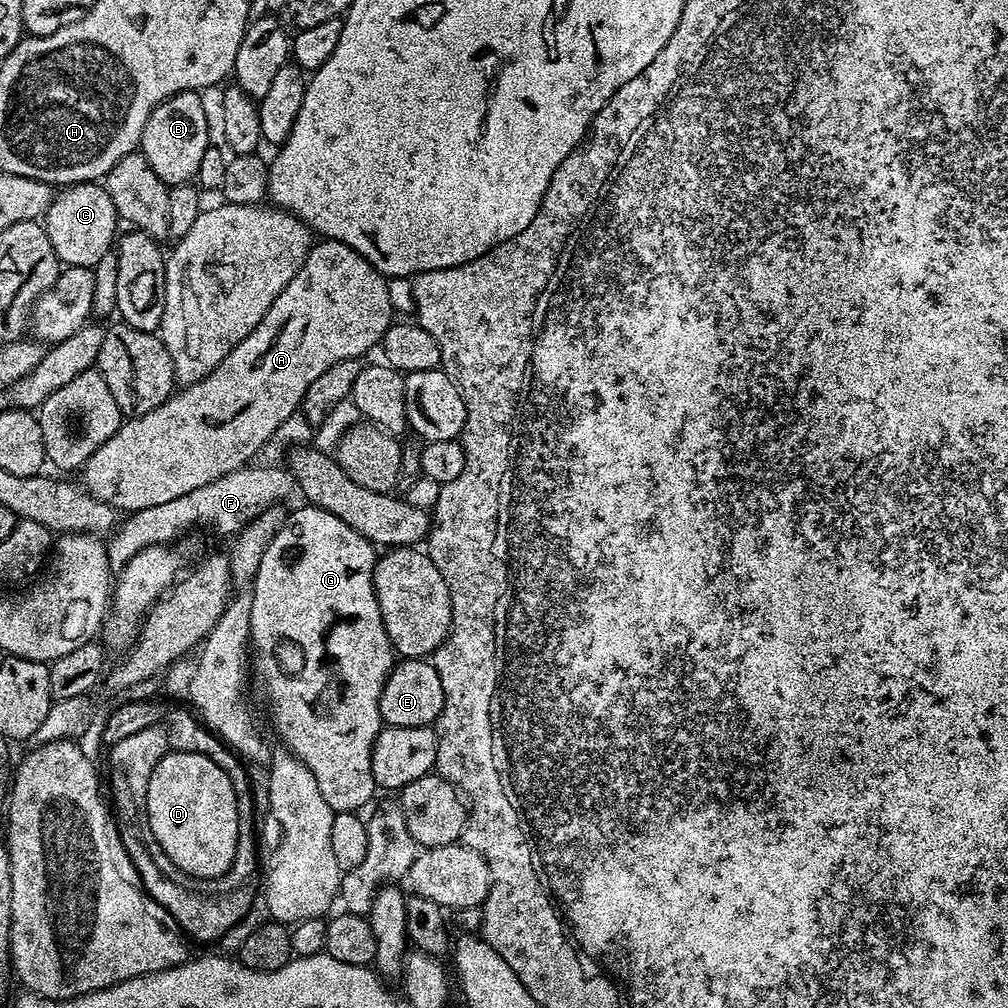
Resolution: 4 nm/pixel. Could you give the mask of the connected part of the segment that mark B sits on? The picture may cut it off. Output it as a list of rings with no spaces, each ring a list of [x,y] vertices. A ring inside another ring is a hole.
[[[200,92],[174,94],[163,100],[150,114],[150,118],[146,118],[146,126],[142,130],[139,151],[143,152],[146,162],[150,162],[154,174],[158,174],[158,178],[162,178],[162,182],[166,185],[186,184],[195,181],[199,174],[202,156],[210,145],[210,133],[200,95]]]

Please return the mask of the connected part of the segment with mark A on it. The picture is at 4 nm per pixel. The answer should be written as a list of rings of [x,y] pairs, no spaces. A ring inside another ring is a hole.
[[[317,239],[306,254],[298,274],[294,274],[294,278],[290,278],[290,282],[286,282],[286,290],[282,290],[282,294],[278,294],[278,298],[274,298],[274,302],[270,306],[270,310],[266,310],[262,322],[258,322],[258,326],[254,330],[250,330],[250,334],[246,334],[246,338],[242,338],[242,342],[238,342],[238,346],[234,346],[234,350],[230,350],[230,354],[226,354],[224,361],[211,374],[198,382],[173,391],[168,400],[162,402],[162,406],[150,410],[150,414],[125,419],[121,423],[120,429],[110,438],[106,438],[106,442],[102,442],[102,446],[98,446],[98,450],[94,450],[94,454],[84,463],[82,469],[83,488],[94,498],[106,502],[111,508],[124,514],[131,514],[138,510],[146,510],[150,506],[162,506],[162,502],[174,502],[174,498],[182,498],[182,494],[190,494],[190,490],[198,490],[198,486],[206,486],[234,470],[251,465],[263,453],[264,446],[274,434],[274,430],[278,429],[278,426],[286,418],[300,411],[300,403],[306,398],[306,390],[310,390],[310,385],[317,378],[322,378],[322,373],[325,370],[330,370],[330,366],[343,360],[355,360],[363,357],[363,352],[370,351],[375,344],[377,347],[383,341],[386,330],[393,322],[394,313],[390,306],[388,280],[384,275],[373,264],[366,262],[366,258],[362,258],[362,254],[358,254],[350,246],[337,240]]]

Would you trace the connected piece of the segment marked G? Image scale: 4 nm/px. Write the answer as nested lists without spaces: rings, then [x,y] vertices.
[[[305,503],[303,507],[296,508],[293,512],[289,511],[285,515],[283,526],[278,530],[278,534],[274,534],[270,546],[266,546],[266,554],[262,554],[262,566],[258,566],[256,579],[251,583],[254,604],[250,615],[252,632],[250,648],[253,653],[256,651],[256,676],[264,683],[264,692],[268,695],[268,708],[272,711],[272,724],[280,735],[279,743],[289,752],[293,752],[307,766],[310,774],[314,774],[314,782],[318,782],[318,790],[322,790],[322,798],[330,802],[333,812],[360,812],[371,802],[372,795],[378,792],[378,785],[372,773],[372,747],[382,727],[380,718],[382,690],[389,672],[394,667],[392,644],[388,641],[378,598],[372,585],[378,548],[358,530],[352,529],[346,522],[342,522],[342,518],[336,517],[329,510],[316,508],[310,503]]]

